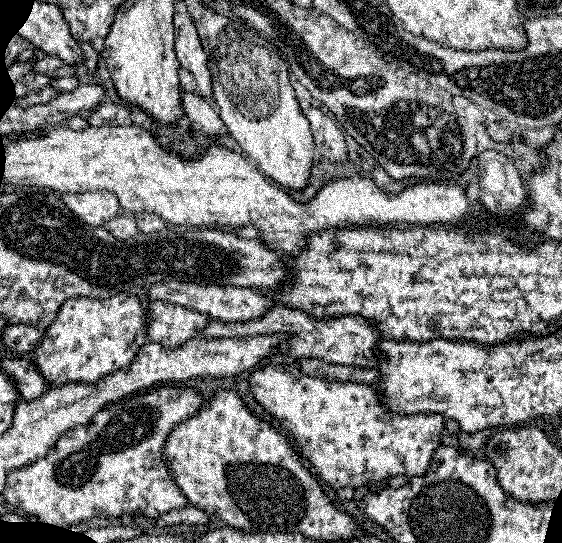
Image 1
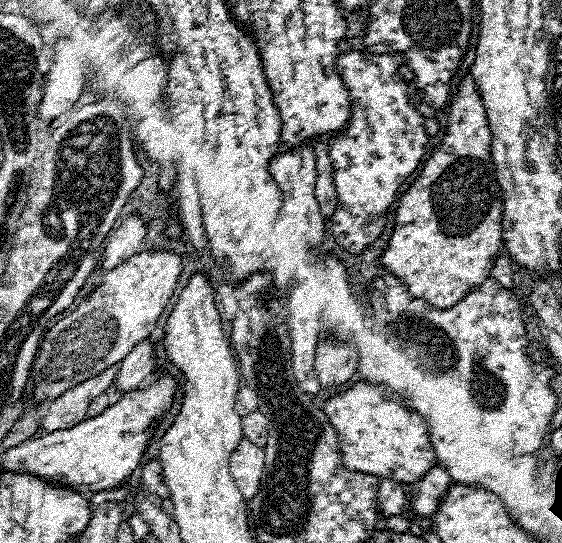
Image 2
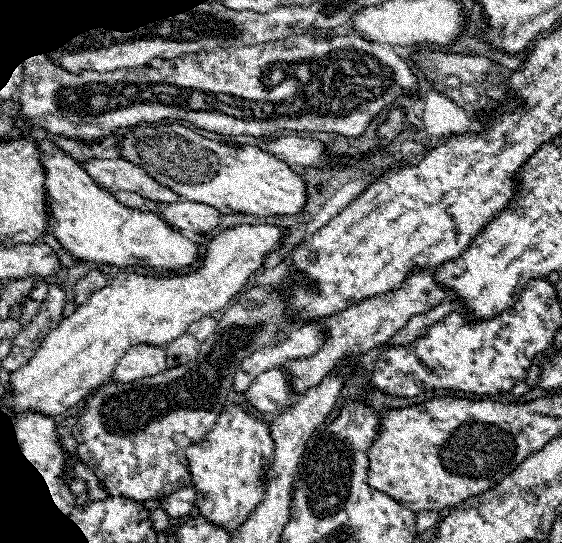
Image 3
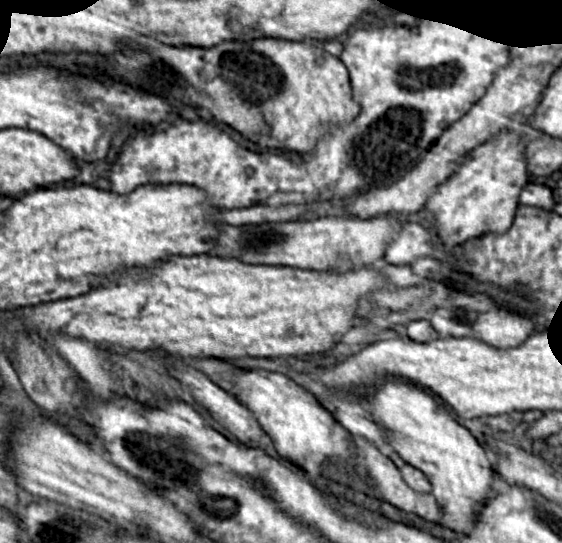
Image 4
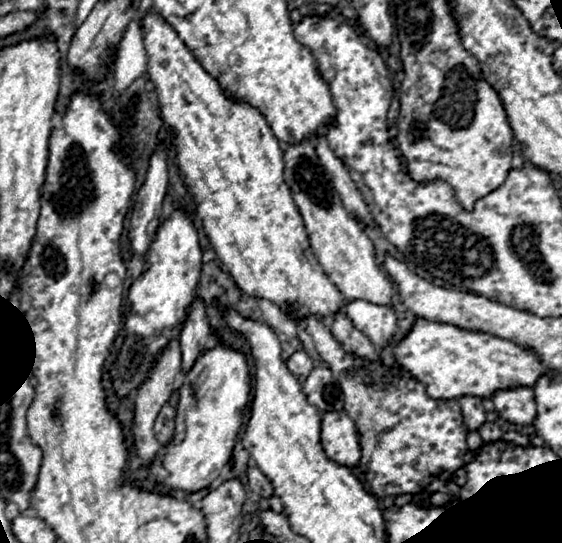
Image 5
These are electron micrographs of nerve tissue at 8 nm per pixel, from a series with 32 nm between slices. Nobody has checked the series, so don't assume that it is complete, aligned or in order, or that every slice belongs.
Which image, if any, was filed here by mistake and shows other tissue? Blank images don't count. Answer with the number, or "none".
none

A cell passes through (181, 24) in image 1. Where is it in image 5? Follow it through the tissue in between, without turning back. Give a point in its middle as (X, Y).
(153, 394)

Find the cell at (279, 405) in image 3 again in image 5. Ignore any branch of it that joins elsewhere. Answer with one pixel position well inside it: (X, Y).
(379, 323)

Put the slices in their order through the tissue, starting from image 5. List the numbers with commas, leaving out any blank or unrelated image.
5, 4, 3, 2, 1

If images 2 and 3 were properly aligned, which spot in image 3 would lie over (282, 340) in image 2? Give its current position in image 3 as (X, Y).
(271, 333)

